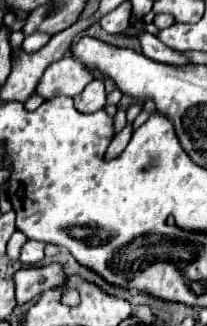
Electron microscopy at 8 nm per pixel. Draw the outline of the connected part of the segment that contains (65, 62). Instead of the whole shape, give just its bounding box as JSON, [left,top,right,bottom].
[36,57,94,99]

